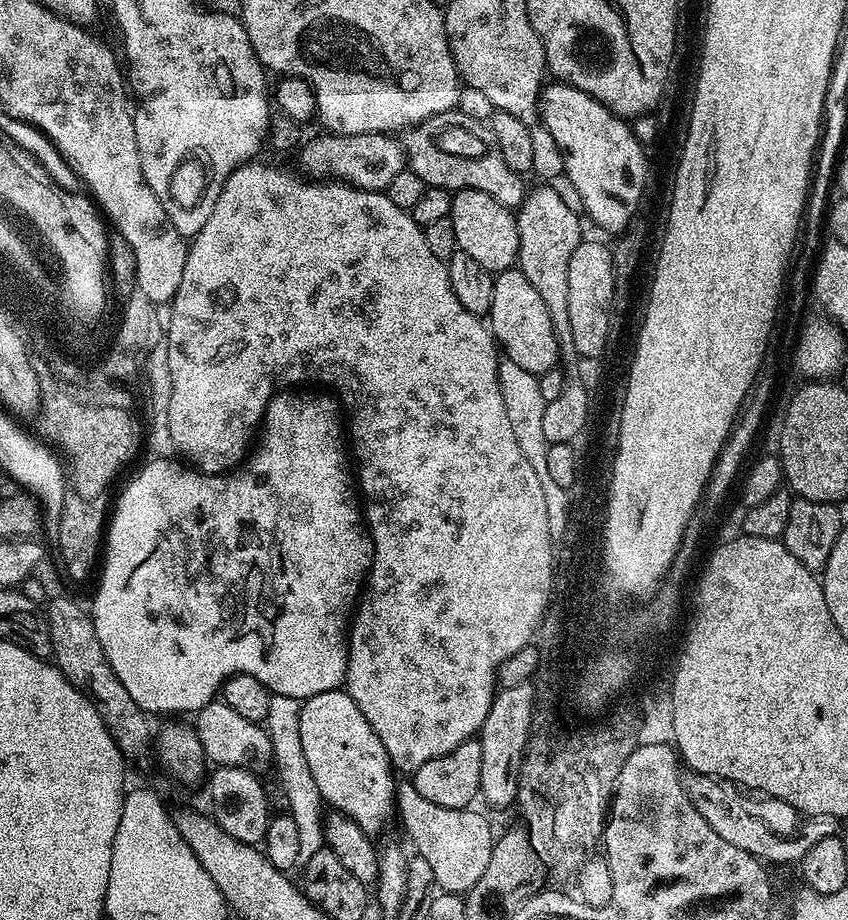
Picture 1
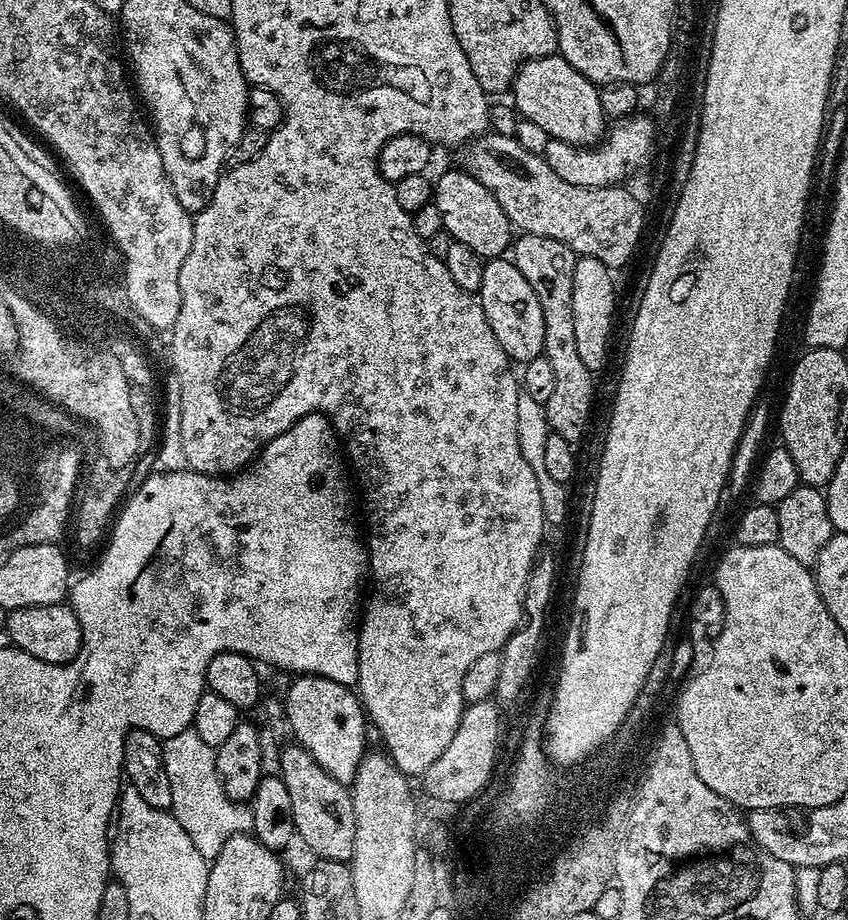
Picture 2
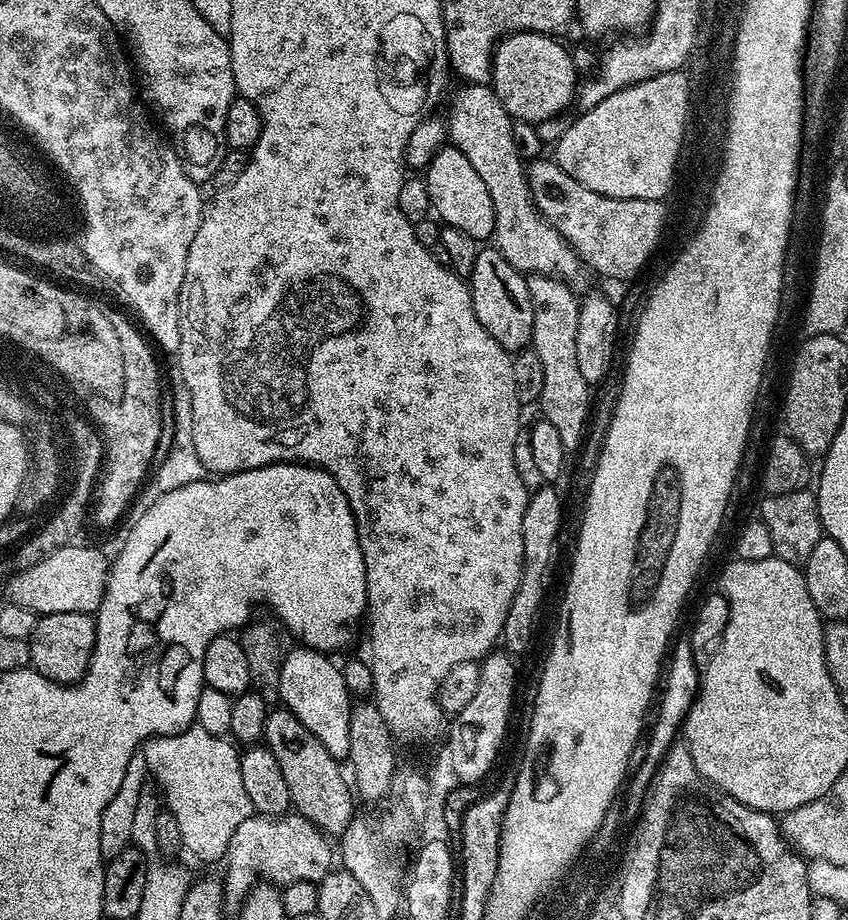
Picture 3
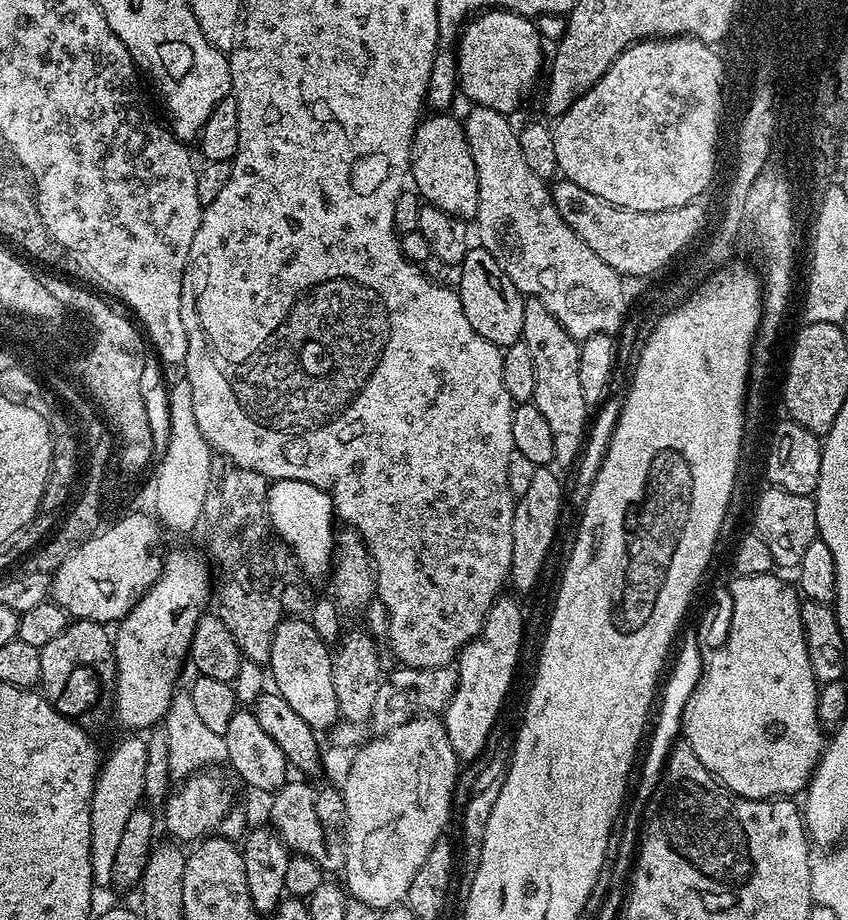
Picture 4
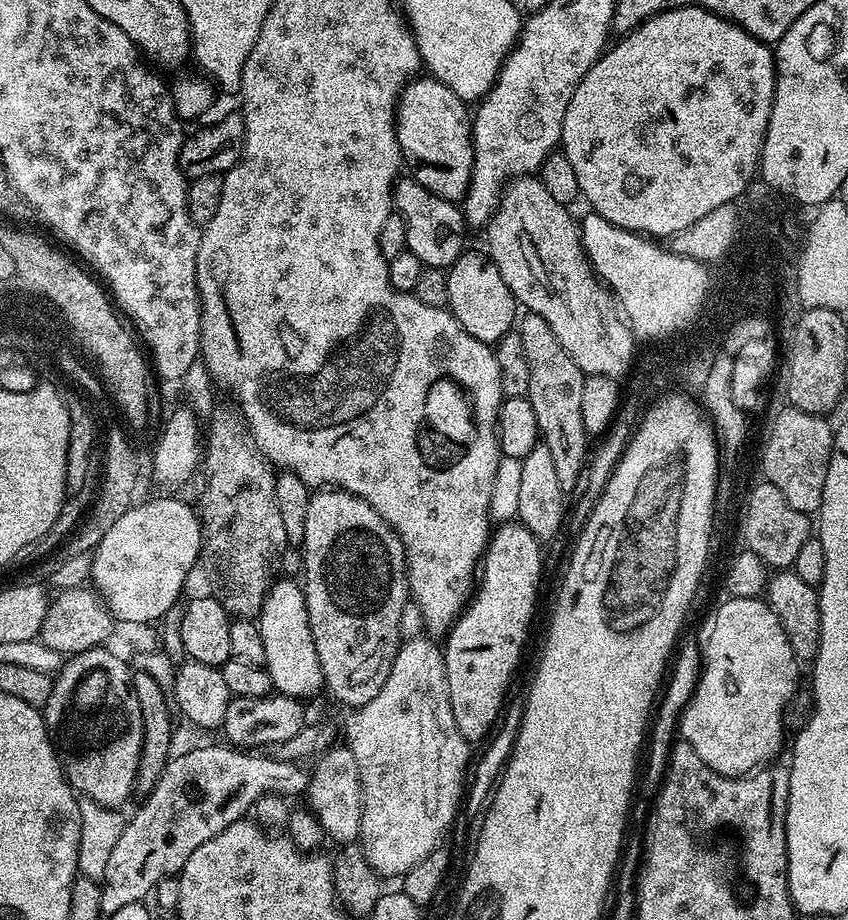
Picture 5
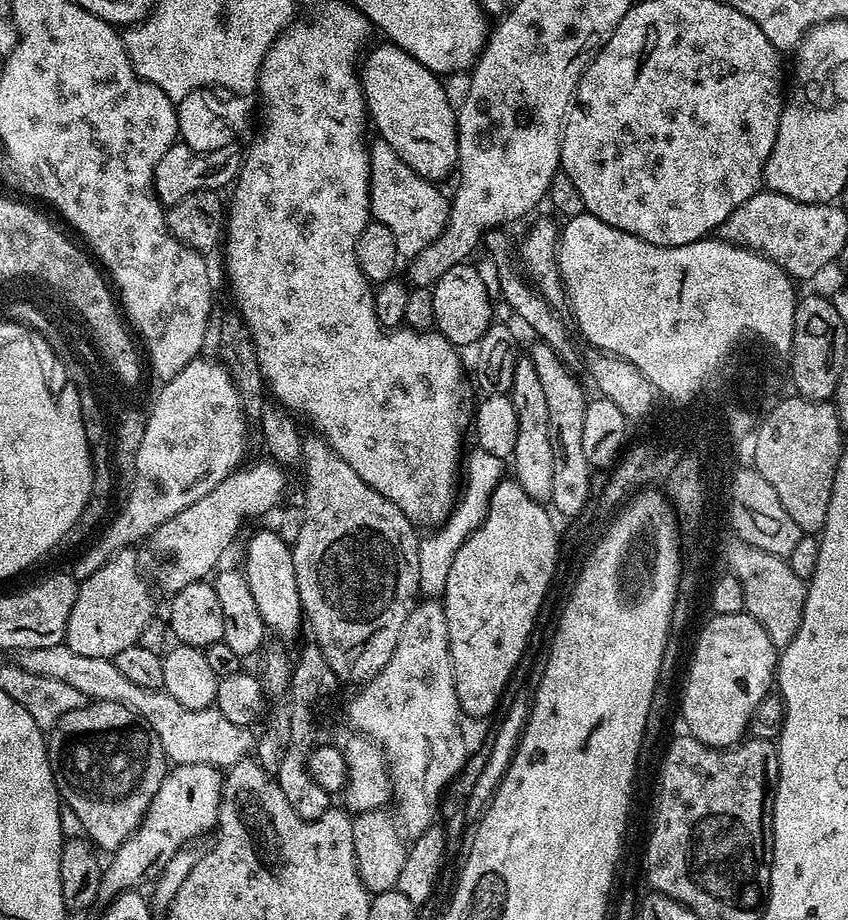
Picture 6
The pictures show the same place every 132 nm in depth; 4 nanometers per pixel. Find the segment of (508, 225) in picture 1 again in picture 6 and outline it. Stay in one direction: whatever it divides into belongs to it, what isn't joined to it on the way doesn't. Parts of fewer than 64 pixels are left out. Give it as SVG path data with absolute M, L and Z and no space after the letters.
M380 42L377 48L371 47L363 57L358 68L360 87L364 90L364 103L368 106L368 115L371 123L376 123L379 139L384 140L422 178L433 182L441 182L448 175L457 171L460 159L458 158L458 134L456 133L456 113L454 100L448 97L444 89L445 81L436 73L431 72L418 58L406 54L397 44Z

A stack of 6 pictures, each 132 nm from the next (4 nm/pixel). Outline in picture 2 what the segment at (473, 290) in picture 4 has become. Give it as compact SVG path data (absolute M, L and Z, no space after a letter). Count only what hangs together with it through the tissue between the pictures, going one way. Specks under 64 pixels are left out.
M492 258L485 263L478 299L485 312L486 322L498 340L498 346L502 346L511 361L523 366L544 355L546 322L542 314L542 302L538 302L534 286L522 278L522 270L518 270L511 259Z

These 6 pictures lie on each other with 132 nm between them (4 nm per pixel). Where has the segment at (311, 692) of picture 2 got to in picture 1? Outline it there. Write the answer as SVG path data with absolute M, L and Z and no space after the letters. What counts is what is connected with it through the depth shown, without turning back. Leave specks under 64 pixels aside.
M344 690L314 694L300 705L298 731L302 733L302 750L306 754L306 762L310 762L310 774L314 774L321 801L329 809L349 816L372 838L378 837L379 832L387 826L388 819L391 816L393 819L398 780L386 754L386 746L382 746L378 734L370 730L370 722L362 718L362 710L358 710L354 698L350 698Z

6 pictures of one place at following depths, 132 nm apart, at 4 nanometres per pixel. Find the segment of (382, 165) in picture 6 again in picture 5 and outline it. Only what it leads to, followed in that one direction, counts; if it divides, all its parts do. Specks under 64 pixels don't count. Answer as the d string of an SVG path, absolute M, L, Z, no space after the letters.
M400 178L392 189L392 203L402 222L406 222L407 251L412 252L425 268L447 270L466 251L464 213L453 201L444 200L438 194L426 190L426 186L414 179Z

